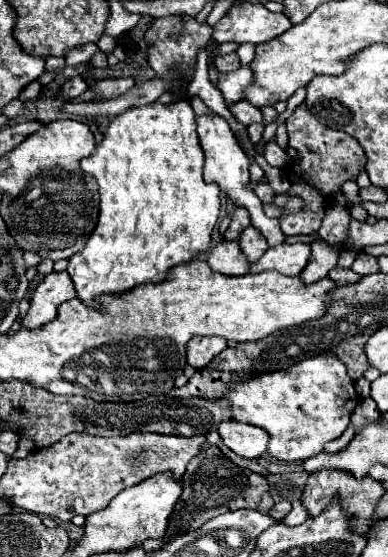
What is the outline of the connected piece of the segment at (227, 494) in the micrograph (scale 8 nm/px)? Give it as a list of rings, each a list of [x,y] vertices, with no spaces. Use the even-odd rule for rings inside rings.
[[[205,441],[201,445],[201,451],[189,461],[187,471],[183,475],[183,493],[169,517],[169,527],[167,527],[167,535],[163,537],[167,541],[167,537],[171,533],[189,533],[191,529],[199,529],[205,521],[227,513],[227,511],[235,511],[241,507],[249,507],[261,513],[269,513],[273,499],[269,495],[269,485],[267,479],[263,475],[257,475],[253,471],[241,469],[237,465],[233,465],[221,451],[217,445],[211,445],[209,441]]]

